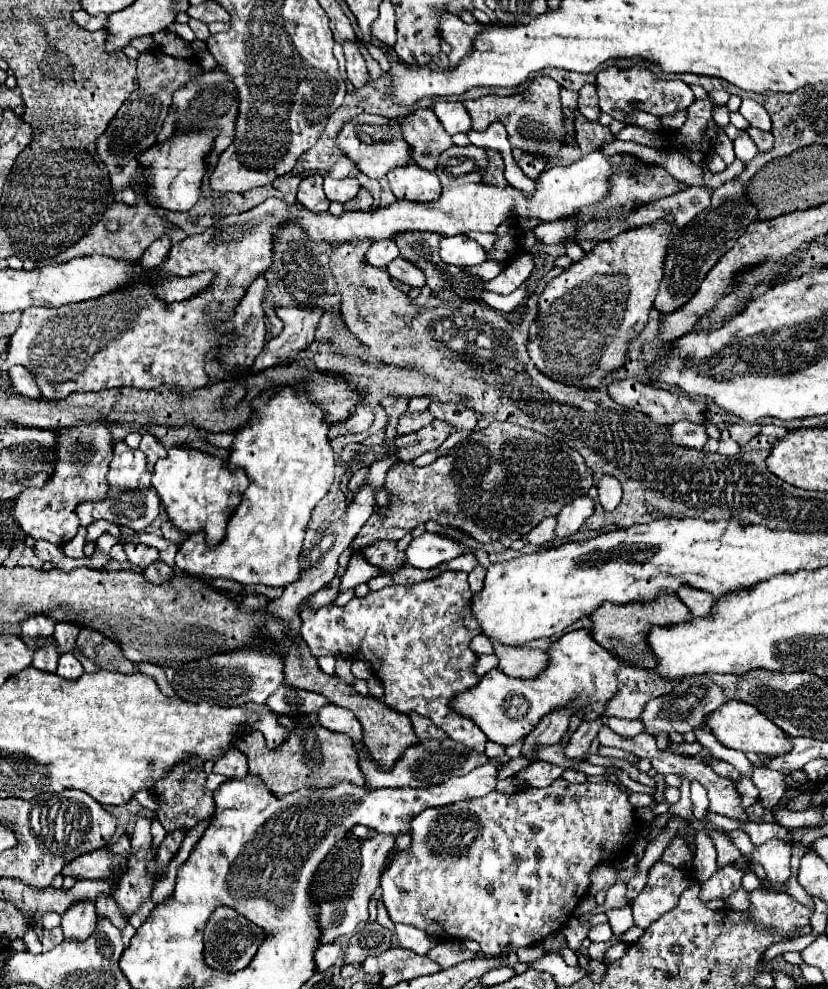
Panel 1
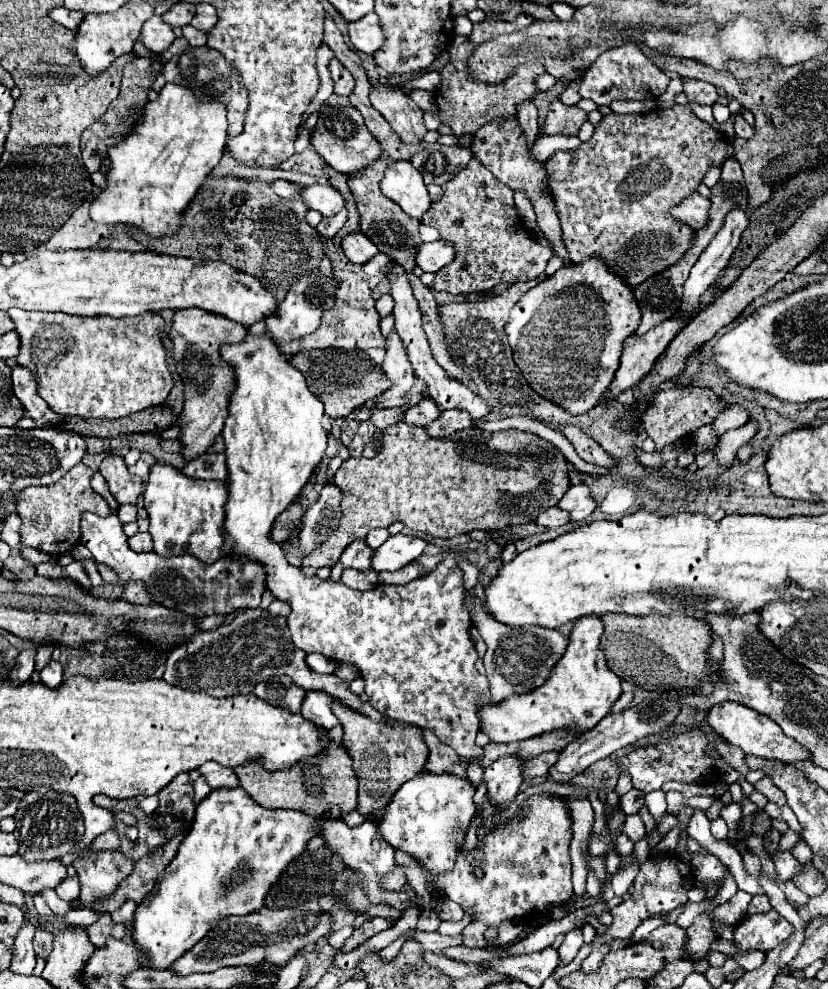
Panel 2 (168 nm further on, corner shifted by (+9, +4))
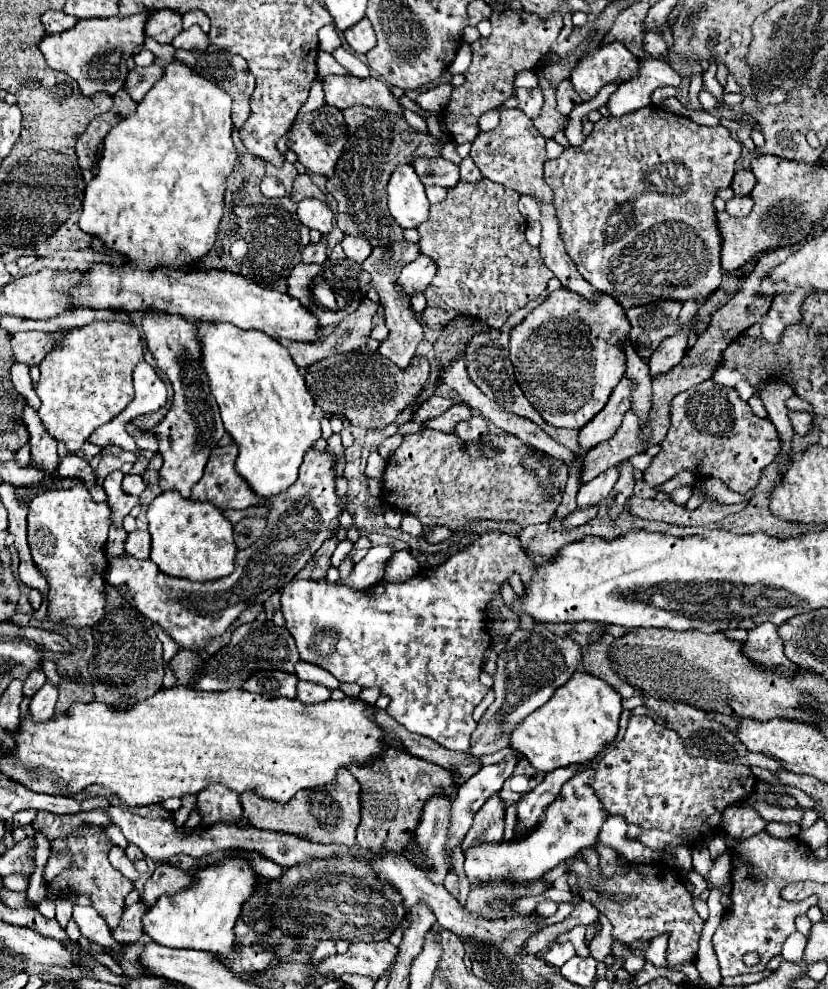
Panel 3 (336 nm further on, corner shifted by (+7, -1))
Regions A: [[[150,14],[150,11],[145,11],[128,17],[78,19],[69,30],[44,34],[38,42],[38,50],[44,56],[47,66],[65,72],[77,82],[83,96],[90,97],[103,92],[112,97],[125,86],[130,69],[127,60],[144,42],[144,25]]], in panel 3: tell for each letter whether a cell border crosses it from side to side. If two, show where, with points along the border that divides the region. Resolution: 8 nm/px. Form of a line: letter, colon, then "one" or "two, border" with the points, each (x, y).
A: one

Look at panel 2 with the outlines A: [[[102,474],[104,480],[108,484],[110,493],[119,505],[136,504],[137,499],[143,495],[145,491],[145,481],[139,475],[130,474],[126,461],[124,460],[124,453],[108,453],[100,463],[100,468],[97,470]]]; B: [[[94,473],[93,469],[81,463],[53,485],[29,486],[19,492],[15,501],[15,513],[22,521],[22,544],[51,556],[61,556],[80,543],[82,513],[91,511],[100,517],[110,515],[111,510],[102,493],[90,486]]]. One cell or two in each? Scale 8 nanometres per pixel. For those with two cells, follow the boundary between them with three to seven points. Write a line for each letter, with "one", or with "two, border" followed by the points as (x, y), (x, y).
A: one
B: one

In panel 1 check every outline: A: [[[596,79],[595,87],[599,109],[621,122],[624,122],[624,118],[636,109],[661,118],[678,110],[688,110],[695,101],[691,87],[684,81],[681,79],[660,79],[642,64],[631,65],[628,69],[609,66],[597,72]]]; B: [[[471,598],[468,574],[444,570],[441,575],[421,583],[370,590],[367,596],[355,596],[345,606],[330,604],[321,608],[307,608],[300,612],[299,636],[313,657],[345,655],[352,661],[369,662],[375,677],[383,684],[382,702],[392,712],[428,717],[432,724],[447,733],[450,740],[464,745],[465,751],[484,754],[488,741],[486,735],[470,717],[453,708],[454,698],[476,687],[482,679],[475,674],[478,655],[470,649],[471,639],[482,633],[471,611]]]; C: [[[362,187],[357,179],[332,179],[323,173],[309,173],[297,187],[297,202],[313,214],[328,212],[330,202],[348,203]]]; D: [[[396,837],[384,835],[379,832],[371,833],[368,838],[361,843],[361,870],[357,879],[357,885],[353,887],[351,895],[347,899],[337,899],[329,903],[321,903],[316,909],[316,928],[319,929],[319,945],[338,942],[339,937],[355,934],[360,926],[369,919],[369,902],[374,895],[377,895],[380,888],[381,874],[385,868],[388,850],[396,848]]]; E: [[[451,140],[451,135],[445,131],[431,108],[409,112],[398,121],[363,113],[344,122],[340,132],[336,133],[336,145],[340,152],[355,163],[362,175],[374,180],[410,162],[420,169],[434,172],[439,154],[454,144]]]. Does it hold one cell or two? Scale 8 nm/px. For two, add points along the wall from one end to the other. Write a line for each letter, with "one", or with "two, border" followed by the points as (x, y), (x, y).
A: one
B: one
C: two, border (324, 175), (322, 191), (329, 202)
D: one
E: two, border (397, 121), (402, 130), (402, 138), (410, 148), (410, 161)

